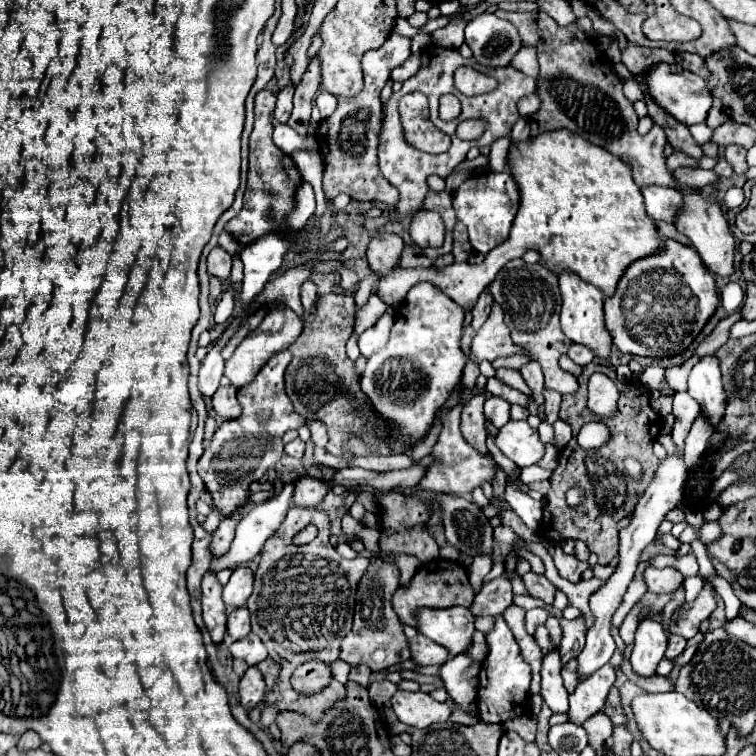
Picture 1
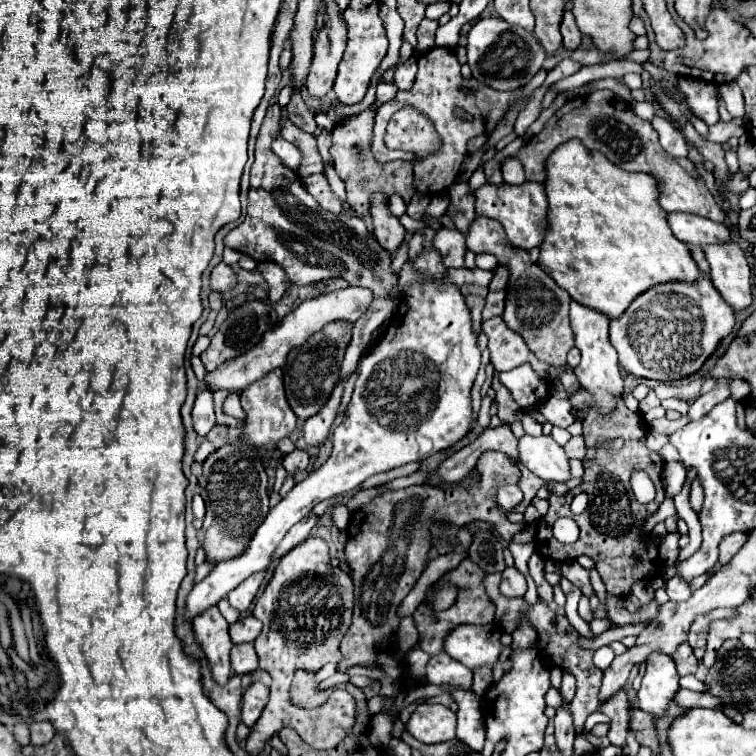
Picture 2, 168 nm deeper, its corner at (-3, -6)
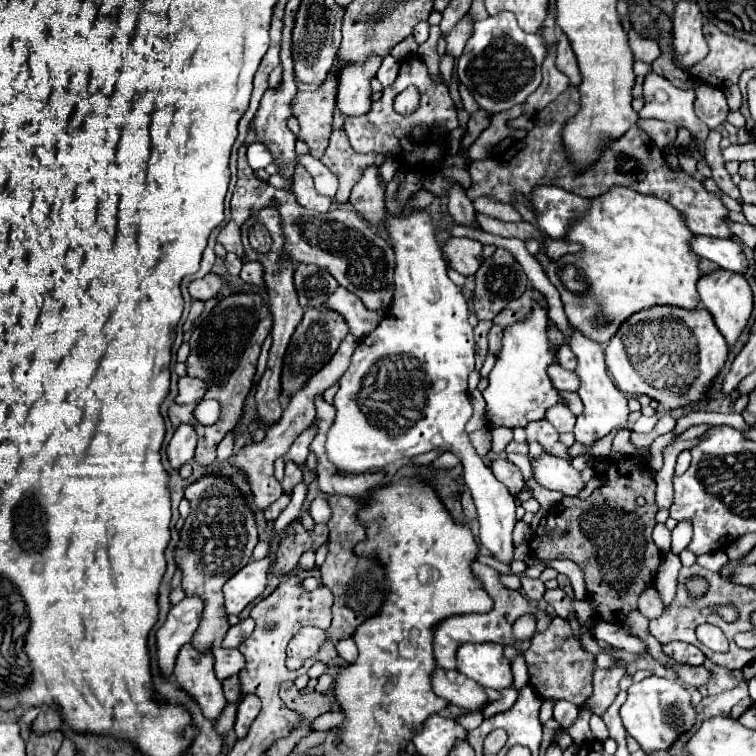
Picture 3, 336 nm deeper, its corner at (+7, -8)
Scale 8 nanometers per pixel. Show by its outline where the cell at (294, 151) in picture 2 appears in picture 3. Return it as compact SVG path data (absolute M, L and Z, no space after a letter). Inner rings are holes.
M250 143L246 149L246 157L248 157L248 163L252 169L264 169L268 163L272 163L270 153L260 143Z

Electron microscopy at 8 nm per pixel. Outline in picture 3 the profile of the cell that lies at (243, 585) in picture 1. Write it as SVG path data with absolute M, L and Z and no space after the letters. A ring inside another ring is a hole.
M264 557L260 561L250 561L224 585L228 613L240 615L248 603L252 603L256 597L264 593L270 563L272 563L270 557Z

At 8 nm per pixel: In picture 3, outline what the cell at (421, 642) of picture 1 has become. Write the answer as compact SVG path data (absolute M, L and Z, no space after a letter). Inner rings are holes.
M436 669L432 675L432 689L438 697L470 713L482 711L488 705L488 695L484 693L484 689L460 671Z

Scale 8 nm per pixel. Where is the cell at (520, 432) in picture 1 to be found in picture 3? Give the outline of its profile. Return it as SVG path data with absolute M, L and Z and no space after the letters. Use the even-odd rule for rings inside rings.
M542 455L540 459L532 461L532 469L536 481L550 491L560 491L562 495L578 497L578 493L586 487L580 471L574 469L566 459L554 455Z

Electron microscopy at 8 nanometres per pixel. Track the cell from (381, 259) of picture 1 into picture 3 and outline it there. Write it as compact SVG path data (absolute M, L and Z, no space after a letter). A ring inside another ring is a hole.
M366 167L360 181L354 185L350 195L350 205L372 225L384 223L386 219L386 201L384 201L386 183L380 177L378 167Z

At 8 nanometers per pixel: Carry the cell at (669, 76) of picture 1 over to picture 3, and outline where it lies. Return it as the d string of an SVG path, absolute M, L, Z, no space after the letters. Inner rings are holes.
M702 85L698 87L696 95L696 115L710 127L716 129L720 127L730 113L730 107L726 103L726 95L722 89L714 85Z

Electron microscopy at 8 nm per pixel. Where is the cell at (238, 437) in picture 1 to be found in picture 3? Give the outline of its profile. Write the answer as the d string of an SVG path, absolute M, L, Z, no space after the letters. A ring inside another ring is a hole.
M206 475L186 487L184 495L190 503L190 515L180 531L180 541L174 549L174 559L182 571L182 589L188 597L200 597L204 601L202 621L194 633L192 647L208 651L214 643L220 643L230 629L228 615L224 611L222 585L236 575L244 565L250 563L252 551L258 543L258 529L252 511L244 503L244 497L234 485L222 477Z

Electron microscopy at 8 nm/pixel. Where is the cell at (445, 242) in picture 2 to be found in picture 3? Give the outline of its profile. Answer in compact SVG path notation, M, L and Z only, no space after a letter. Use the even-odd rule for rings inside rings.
M452 237L442 245L442 251L448 257L450 265L464 277L474 275L482 263L482 243L474 239Z

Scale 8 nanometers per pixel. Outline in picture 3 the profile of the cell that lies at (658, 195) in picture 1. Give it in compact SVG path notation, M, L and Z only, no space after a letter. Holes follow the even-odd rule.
M696 235L692 239L692 249L696 255L718 263L726 271L740 275L746 275L748 271L750 263L742 251L742 245L732 239L706 239L702 235Z

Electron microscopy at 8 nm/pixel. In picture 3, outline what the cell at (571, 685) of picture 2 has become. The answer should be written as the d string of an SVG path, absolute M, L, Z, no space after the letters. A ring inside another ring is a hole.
M556 703L554 705L554 719L562 725L562 727L570 727L578 717L578 707L572 705L572 703Z

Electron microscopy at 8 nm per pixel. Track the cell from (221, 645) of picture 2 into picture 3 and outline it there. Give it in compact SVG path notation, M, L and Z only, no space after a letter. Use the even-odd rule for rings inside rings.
M192 645L182 647L174 667L174 681L182 691L198 701L206 719L218 721L226 699L222 683L214 675L214 657L210 651L200 653Z

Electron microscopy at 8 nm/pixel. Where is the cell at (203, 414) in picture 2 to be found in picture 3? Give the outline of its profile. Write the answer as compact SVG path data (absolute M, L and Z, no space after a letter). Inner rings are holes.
M180 425L172 437L172 441L166 447L168 461L172 469L180 469L184 463L188 463L194 457L196 449L196 437L192 425Z

